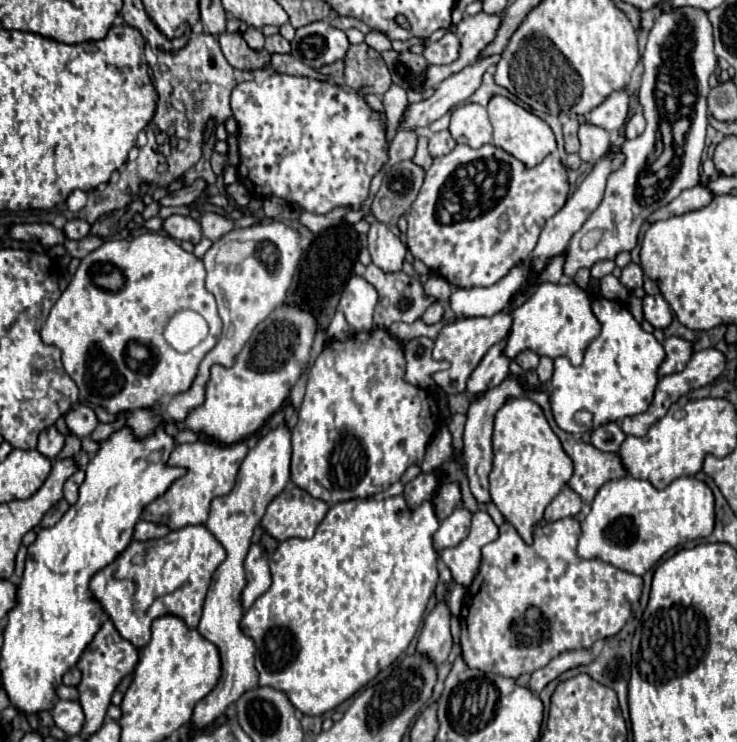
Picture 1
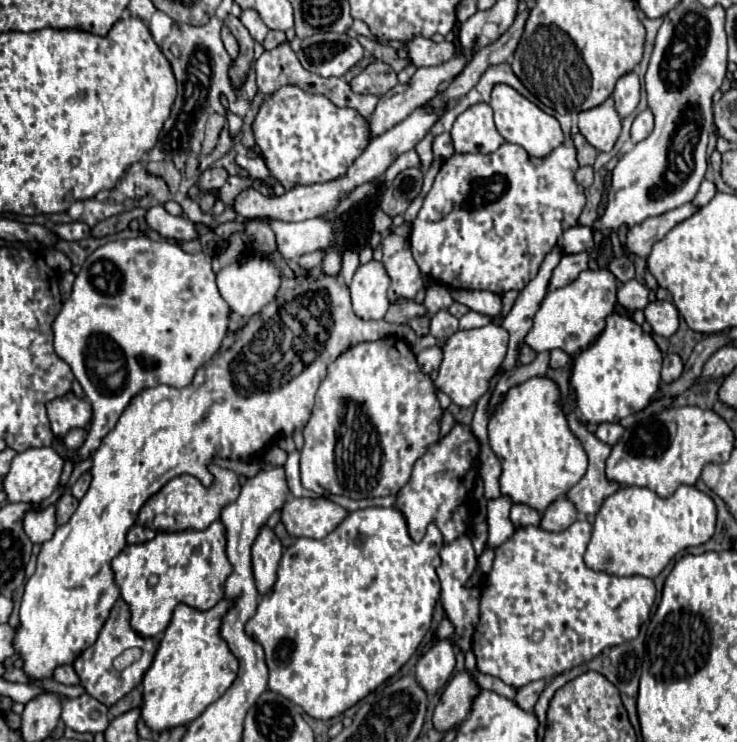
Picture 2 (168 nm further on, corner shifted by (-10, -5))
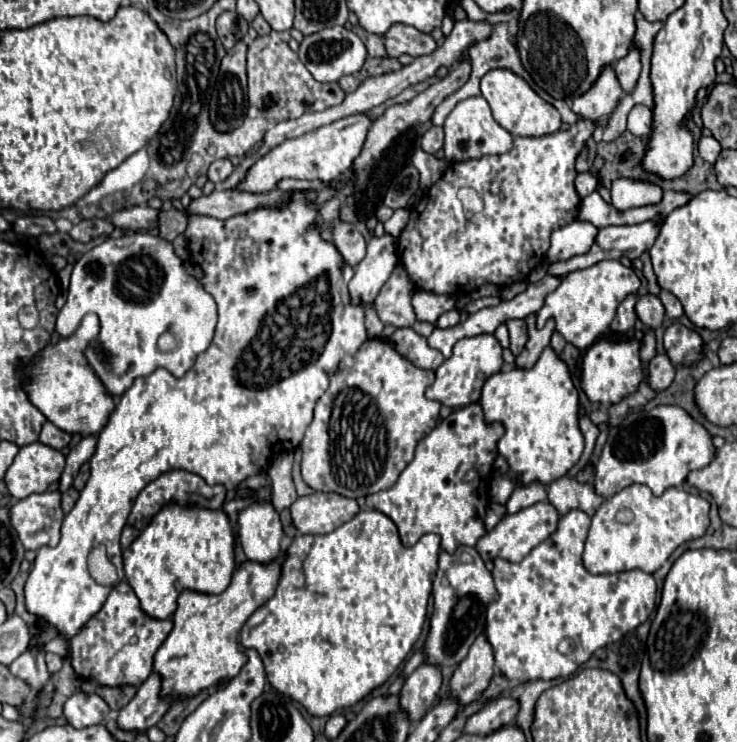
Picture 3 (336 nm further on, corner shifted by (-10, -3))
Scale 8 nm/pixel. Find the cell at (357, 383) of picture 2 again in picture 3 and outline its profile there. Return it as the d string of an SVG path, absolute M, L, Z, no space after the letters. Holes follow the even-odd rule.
M367 339L355 355L339 363L337 371L331 375L329 389L315 405L313 421L301 441L303 481L315 491L335 491L345 497L357 497L359 493L369 495L391 487L407 463L411 463L419 439L437 425L441 403L425 397L425 389L433 381L433 371L411 365L391 347L391 343Z

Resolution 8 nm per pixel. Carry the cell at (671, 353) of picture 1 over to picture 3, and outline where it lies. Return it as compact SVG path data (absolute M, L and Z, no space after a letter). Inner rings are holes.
M655 355L651 363L647 363L647 383L653 391L665 391L675 377L675 367L671 365L667 355Z

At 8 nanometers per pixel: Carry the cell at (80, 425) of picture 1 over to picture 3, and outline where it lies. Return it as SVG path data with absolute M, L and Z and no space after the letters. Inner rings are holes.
M47 421L47 423L43 425L41 433L39 433L39 441L45 443L45 445L49 445L49 447L53 447L53 449L63 449L63 447L69 445L71 435L65 433L65 431L59 431L53 423Z

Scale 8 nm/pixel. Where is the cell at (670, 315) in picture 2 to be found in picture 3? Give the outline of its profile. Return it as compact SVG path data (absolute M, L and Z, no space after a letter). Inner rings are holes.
M641 295L635 303L635 313L643 321L643 325L655 329L661 325L665 309L663 309L663 303L659 301L657 295Z

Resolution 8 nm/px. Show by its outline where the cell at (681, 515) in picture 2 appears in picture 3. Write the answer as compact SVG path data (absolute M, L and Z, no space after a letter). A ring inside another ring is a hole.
M629 485L605 499L593 515L583 553L585 569L593 575L621 573L629 569L655 573L681 543L699 539L707 527L709 503L703 497L679 487L671 487L661 497L655 497L647 485ZM621 511L629 511L629 515L621 515Z

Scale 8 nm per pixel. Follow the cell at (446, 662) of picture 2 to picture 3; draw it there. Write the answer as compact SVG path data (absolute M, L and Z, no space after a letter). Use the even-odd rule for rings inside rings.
M419 665L403 683L399 691L399 703L403 703L403 711L411 723L423 719L427 709L435 703L441 687L441 671L433 665Z

